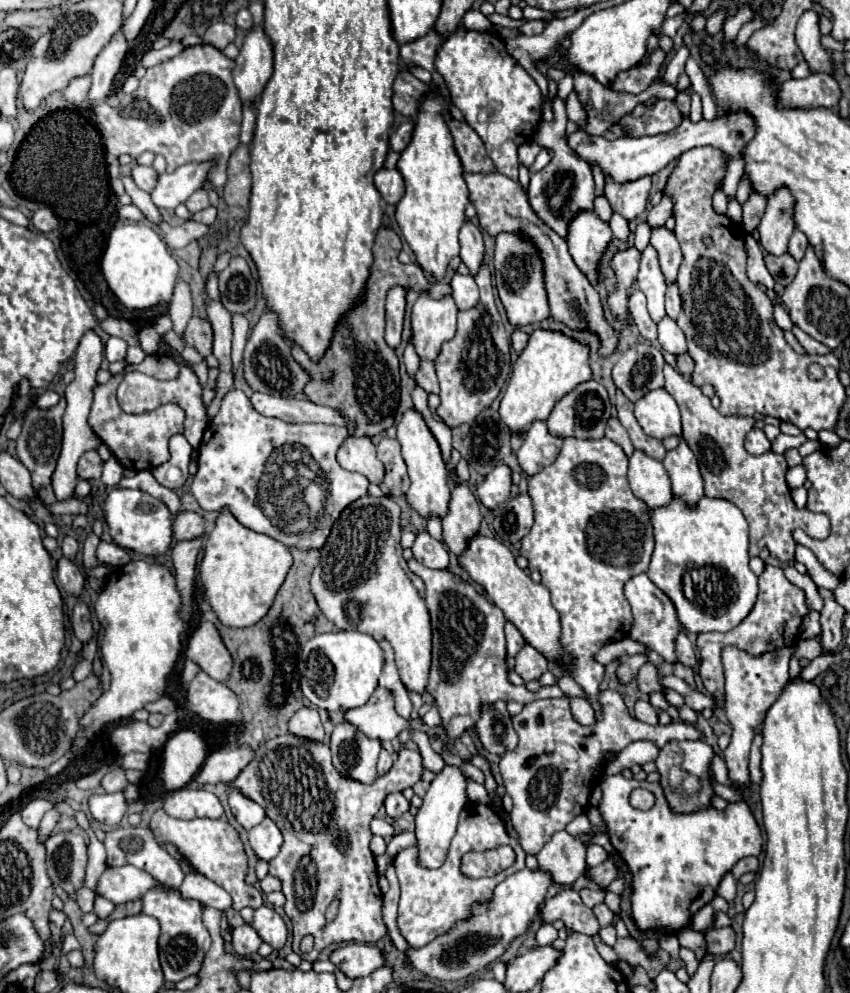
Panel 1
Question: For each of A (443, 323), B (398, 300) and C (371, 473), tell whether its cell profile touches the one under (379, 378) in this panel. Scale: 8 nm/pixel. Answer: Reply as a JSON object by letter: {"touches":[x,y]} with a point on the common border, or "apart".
{"A":{"touches":[434,297]},"B":{"touches":[384,315]},"C":{"touches":[360,436]}}

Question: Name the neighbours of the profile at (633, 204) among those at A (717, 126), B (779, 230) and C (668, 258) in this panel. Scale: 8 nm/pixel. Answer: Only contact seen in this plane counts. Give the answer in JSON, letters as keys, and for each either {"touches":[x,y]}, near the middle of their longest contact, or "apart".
{"A":{"touches":[628,181]},"B":"apart","C":"apart"}

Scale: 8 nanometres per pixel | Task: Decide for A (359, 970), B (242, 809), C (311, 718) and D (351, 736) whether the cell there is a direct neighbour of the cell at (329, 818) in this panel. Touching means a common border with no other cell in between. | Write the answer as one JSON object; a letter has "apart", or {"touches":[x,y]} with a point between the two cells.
{"A":{"touches":[358,941]},"B":{"touches":[251,799]},"C":{"touches":[305,738]},"D":{"touches":[344,775]}}

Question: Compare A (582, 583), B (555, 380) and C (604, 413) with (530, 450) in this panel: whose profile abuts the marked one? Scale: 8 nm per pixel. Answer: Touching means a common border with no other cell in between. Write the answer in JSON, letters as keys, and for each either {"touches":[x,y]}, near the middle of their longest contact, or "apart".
{"A":{"touches":[550,463]},"B":{"touches":[532,423]},"C":{"touches":[551,432]}}

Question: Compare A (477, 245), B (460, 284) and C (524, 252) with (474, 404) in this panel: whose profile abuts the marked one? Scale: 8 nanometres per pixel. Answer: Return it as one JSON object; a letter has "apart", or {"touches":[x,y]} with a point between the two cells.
{"A":{"touches":[479,268]},"B":{"touches":[478,294]},"C":{"touches":[492,279]}}

